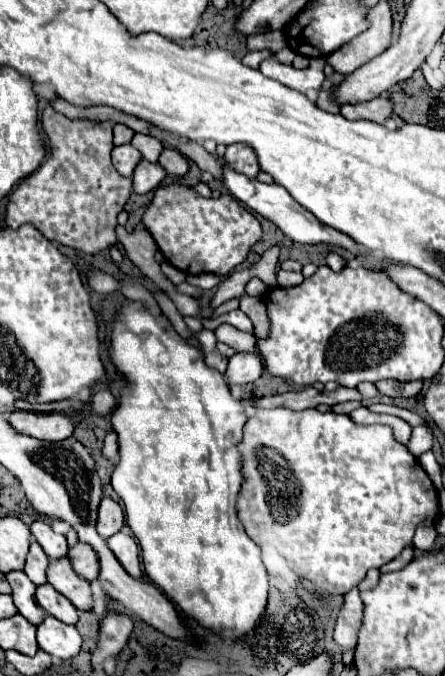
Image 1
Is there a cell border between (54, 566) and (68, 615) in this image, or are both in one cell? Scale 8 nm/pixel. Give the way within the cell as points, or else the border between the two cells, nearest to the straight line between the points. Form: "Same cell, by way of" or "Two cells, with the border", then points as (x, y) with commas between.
Two cells, with the border (47, 582), (53, 585), (62, 596), (69, 599), (78, 609), (79, 613)

